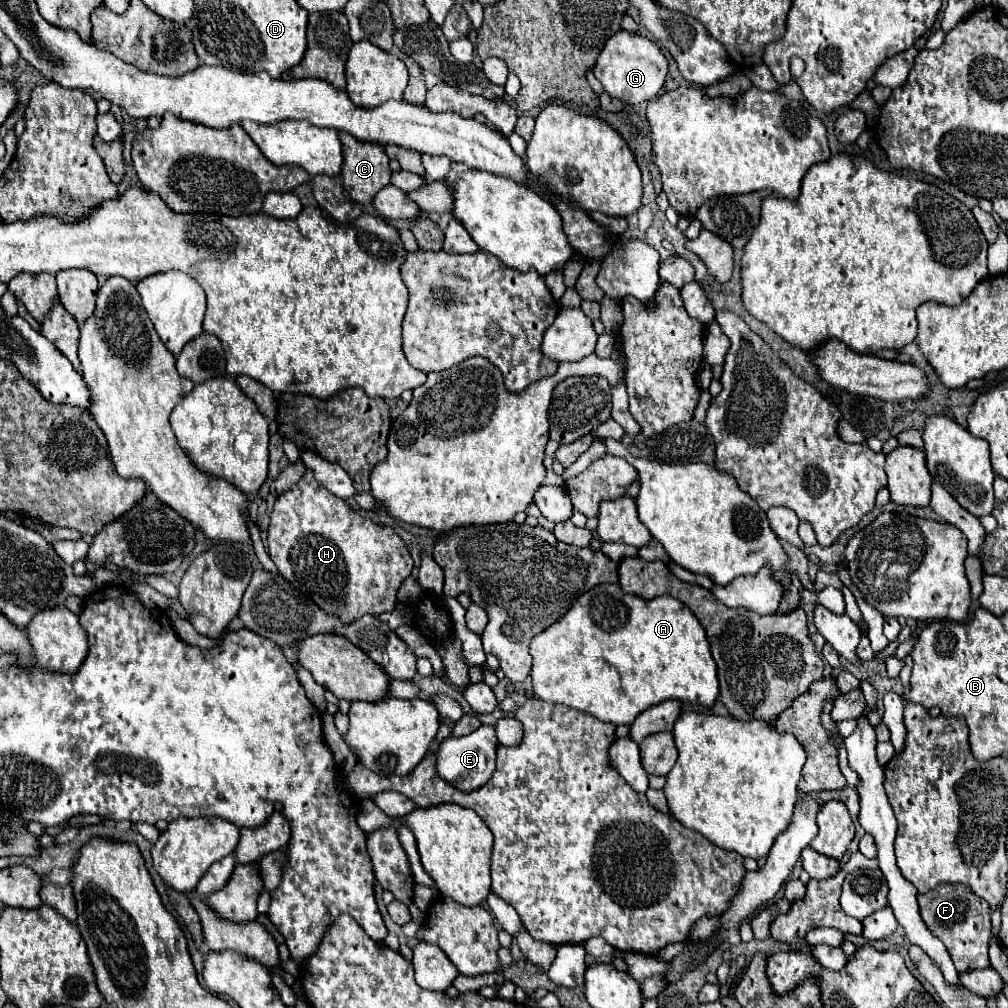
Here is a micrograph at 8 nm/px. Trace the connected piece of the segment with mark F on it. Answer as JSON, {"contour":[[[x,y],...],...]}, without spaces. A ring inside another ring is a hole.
{"contour":[[[939,884],[933,890],[919,894],[919,908],[921,918],[927,924],[927,928],[945,944],[955,968],[959,972],[965,970],[977,970],[989,966],[989,942],[991,936],[991,920],[989,920],[989,904],[981,902],[969,886],[965,884]]]}

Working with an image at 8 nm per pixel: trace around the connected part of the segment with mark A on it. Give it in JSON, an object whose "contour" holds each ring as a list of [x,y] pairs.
{"contour":[[[599,584],[567,610],[553,626],[537,634],[529,644],[533,656],[533,692],[549,702],[563,702],[575,710],[587,712],[601,722],[633,724],[647,708],[677,698],[681,702],[713,704],[719,694],[717,664],[711,656],[709,642],[697,616],[677,598],[663,594],[659,598],[639,598],[621,592],[619,584]]]}

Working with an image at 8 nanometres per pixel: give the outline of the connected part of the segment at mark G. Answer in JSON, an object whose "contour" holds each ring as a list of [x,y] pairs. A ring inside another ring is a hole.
{"contour":[[[619,30],[617,34],[613,34],[613,38],[609,38],[605,48],[601,50],[593,74],[603,84],[603,90],[609,96],[619,98],[627,104],[641,104],[653,100],[663,88],[667,76],[667,58],[653,40],[641,34]]]}

